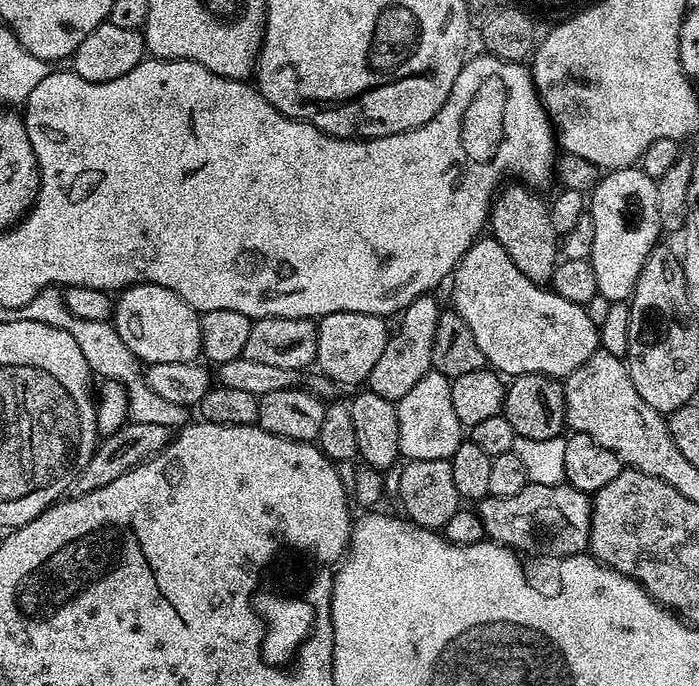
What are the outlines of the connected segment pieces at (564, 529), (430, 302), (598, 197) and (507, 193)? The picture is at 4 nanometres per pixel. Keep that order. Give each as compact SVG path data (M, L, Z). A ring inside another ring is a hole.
M567 482L554 486L528 483L518 494L510 494L510 498L488 496L479 501L478 511L484 535L491 543L511 548L525 557L553 556L553 561L559 562L589 551L592 501L589 493Z
M432 294L420 296L404 309L399 317L400 325L397 328L395 325L386 342L386 350L382 350L374 370L370 370L366 381L367 391L378 394L378 398L395 402L402 399L425 374L433 371L434 330L438 326L438 318L442 311L442 305L435 300L436 298Z
M638 166L631 168L613 168L607 174L601 175L600 181L597 182L595 190L590 193L590 203L586 208L587 215L592 218L594 226L594 246L592 247L592 255L590 257L594 266L594 278L598 278L598 295L613 302L624 302L629 299L634 290L634 286L638 282L638 274L642 274L642 266L646 262L646 258L652 252L652 249L657 247L659 236L662 236L660 227L660 219L658 218L658 190L656 189L656 181L651 180L643 170Z
M523 182L505 183L490 205L487 227L491 239L498 241L502 250L510 254L510 262L514 262L514 266L518 266L530 282L544 286L551 281L562 244L550 223L545 197L540 197L537 191Z

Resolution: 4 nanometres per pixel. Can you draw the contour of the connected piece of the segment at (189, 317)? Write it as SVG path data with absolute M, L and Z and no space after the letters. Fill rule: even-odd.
M133 284L123 289L114 300L114 323L118 338L130 346L145 364L158 362L193 363L201 355L201 313L190 307L174 290L153 284Z

